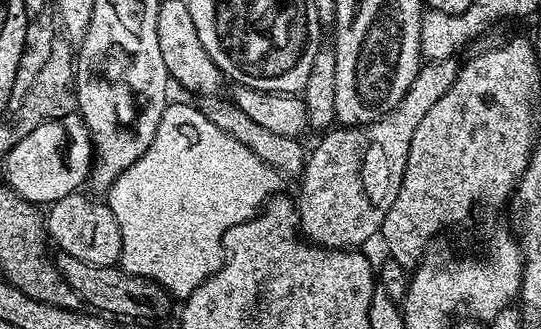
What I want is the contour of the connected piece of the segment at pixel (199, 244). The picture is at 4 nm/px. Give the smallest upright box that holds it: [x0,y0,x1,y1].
[105,104,281,299]

